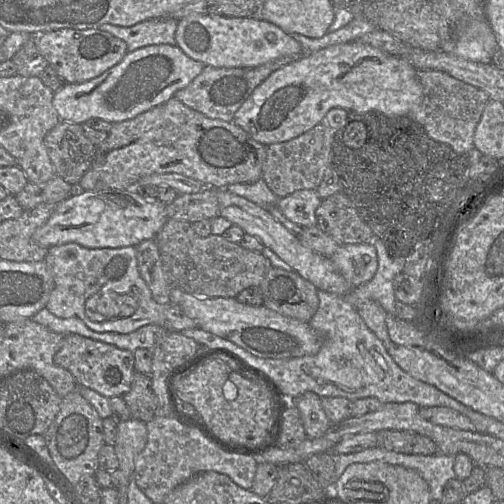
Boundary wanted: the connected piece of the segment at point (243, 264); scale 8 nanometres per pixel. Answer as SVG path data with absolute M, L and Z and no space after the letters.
M168 219L155 239L170 288L176 287L196 296L235 298L242 290L259 286L272 267L262 253L247 250L239 243L226 240L222 235L211 234L205 238L200 237L193 230L191 223L183 220Z

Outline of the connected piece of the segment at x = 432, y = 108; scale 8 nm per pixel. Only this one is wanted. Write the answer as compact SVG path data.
M417 70L416 76L423 88L423 101L407 116L421 125L431 139L447 144L458 155L463 155L474 148L475 129L489 96L482 90L442 71Z

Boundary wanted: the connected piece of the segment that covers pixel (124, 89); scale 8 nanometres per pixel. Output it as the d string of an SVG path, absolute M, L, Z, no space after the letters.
M150 45L128 52L120 63L101 76L81 84L64 84L54 92L53 106L61 121L83 124L89 119L102 119L112 124L133 119L138 115L170 100L176 92L186 88L199 76L205 64L187 56L177 45Z

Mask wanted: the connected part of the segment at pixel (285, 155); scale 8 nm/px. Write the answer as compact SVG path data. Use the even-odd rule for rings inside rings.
M319 123L289 141L267 146L262 178L270 190L283 198L298 190L316 190L326 171L332 167L332 147L336 131Z

